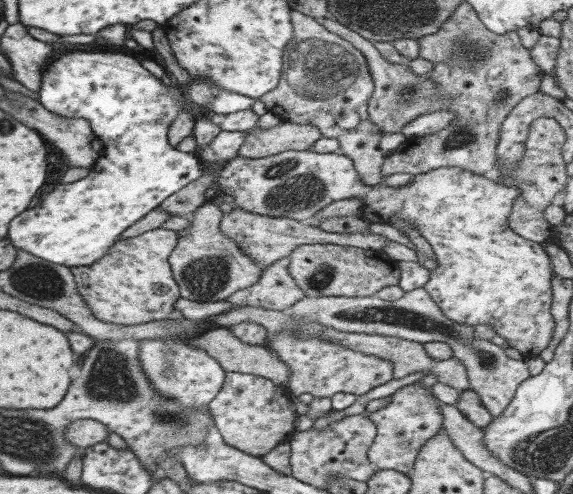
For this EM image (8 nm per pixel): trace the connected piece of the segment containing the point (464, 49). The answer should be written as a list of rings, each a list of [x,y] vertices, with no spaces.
[[[437,33],[432,35],[433,49],[423,47],[423,37],[417,40],[418,57],[435,64],[427,75],[438,84],[439,94],[444,97],[442,101],[437,98],[430,111],[451,111],[455,118],[437,133],[405,139],[381,161],[381,180],[395,172],[413,176],[437,167],[459,167],[473,175],[491,176],[497,160],[495,146],[503,119],[519,101],[539,90],[543,73],[530,59],[528,49],[522,46],[517,35],[515,61],[499,61],[503,57],[491,57],[491,53],[485,53],[483,47],[473,41],[443,39]]]

